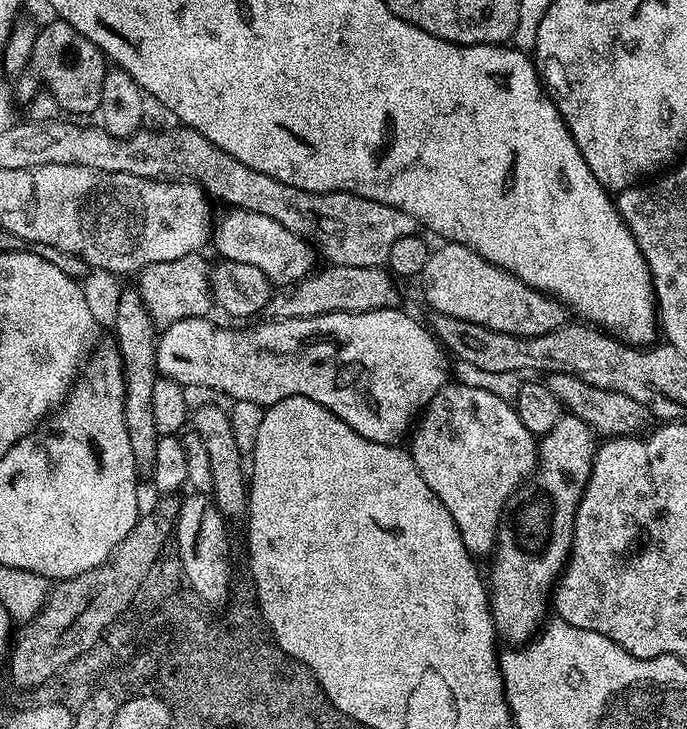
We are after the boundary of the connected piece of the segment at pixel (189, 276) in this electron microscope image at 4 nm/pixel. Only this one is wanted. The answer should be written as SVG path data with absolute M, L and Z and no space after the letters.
M193 254L174 258L174 262L154 262L140 269L138 291L146 310L152 315L152 321L157 326L167 326L182 318L207 317L208 311L213 311L210 264L202 257L203 255Z

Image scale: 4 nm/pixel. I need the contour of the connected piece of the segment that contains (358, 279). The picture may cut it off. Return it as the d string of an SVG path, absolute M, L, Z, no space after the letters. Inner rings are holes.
M324 266L297 280L287 290L278 290L268 302L267 315L271 319L310 318L331 312L369 312L383 308L395 308L401 302L397 277L387 267ZM280 312L284 312L281 316Z

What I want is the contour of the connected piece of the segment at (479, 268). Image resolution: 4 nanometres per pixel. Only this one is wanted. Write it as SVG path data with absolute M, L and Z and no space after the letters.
M444 242L429 255L418 283L424 287L424 300L433 313L462 318L490 330L515 336L541 336L566 322L566 309L553 296L545 296L514 274L491 264L464 244Z

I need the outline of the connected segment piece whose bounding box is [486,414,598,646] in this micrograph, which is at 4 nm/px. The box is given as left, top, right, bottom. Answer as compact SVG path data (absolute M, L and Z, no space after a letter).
M564 415L539 441L538 463L531 477L532 493L529 496L513 495L506 505L500 525L496 527L496 546L491 557L492 573L487 573L486 580L490 585L492 620L496 624L497 633L503 639L505 636L510 642L509 645L527 644L540 631L549 615L547 612L550 612L550 597L560 573L568 562L568 557L572 555L572 531L576 508L580 504L580 499L584 497L597 447L598 437L590 425L582 422L582 418L577 416Z

